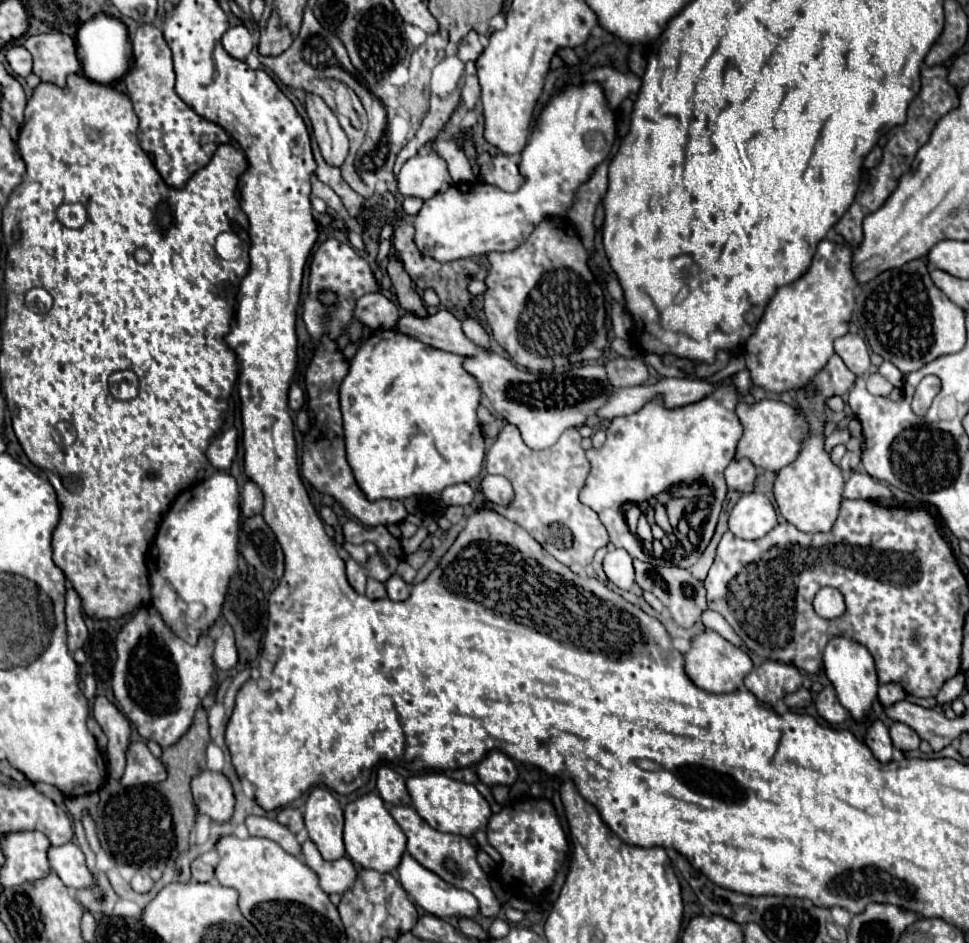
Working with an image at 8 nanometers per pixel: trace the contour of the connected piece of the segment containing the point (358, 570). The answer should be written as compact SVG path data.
M348 559L346 561L346 575L348 575L348 581L350 585L354 587L356 593L364 593L366 589L366 569L362 565L358 565L354 559Z

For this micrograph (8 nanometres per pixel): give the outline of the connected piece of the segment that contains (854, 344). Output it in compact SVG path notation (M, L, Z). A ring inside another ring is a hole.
M846 333L844 337L838 337L834 341L834 351L842 357L842 361L846 363L846 367L862 377L868 367L870 367L870 351L868 345L864 343L864 339L856 333Z

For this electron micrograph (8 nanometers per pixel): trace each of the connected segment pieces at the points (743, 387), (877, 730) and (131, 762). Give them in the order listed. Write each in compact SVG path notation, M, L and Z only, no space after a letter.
M744 369L744 371L738 371L736 375L732 375L730 379L726 379L726 381L730 381L730 383L734 383L736 387L738 387L738 391L740 393L748 393L748 389L752 387L752 383L750 383L750 375L748 375L748 371Z
M872 721L866 729L866 735L864 735L864 743L870 747L870 751L876 755L878 761L882 763L888 763L892 759L892 741L890 741L890 735L888 735L888 727L882 723L882 721Z
M136 741L130 743L126 751L126 771L120 779L122 787L132 785L146 785L146 783L160 783L166 779L166 767L160 759L156 759L146 743Z

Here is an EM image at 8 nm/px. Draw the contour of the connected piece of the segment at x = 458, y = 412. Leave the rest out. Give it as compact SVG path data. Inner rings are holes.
M374 331L370 335L370 339L360 345L358 353L350 361L350 371L340 385L340 409L342 409L342 417L344 417L348 463L354 471L354 477L356 477L360 489L364 491L364 495L370 501L374 501L374 499L406 499L412 495L432 495L432 493L440 493L444 487L470 481L480 475L482 465L484 465L484 435L480 429L476 409L480 405L482 391L480 391L480 383L476 383L476 379L472 379L472 375L468 375L468 371L464 371L462 363L464 363L464 359L460 359L460 355L436 351L436 347L428 347L428 345L420 343L418 339L408 339L406 335L392 333L392 331Z

